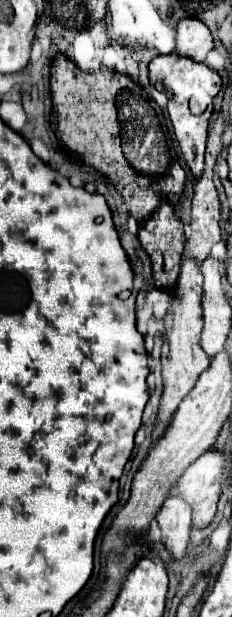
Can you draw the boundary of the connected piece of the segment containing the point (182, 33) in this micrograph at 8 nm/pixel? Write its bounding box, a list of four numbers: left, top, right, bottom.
[175,17,213,63]

